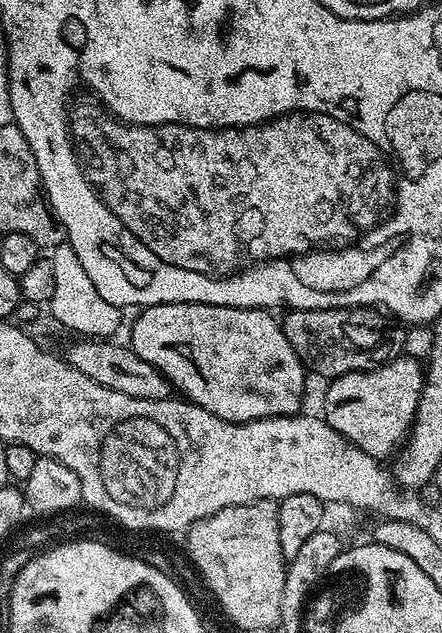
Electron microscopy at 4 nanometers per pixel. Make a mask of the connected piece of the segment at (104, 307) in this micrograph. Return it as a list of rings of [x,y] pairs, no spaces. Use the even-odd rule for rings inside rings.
[[[67,241],[52,248],[48,256],[55,272],[55,297],[47,305],[48,310],[53,310],[53,315],[75,335],[91,339],[108,340],[121,327],[122,308],[111,305],[111,301],[103,301],[99,297],[99,289],[91,277],[87,277],[87,269],[83,269],[83,261],[79,261],[75,249]]]

